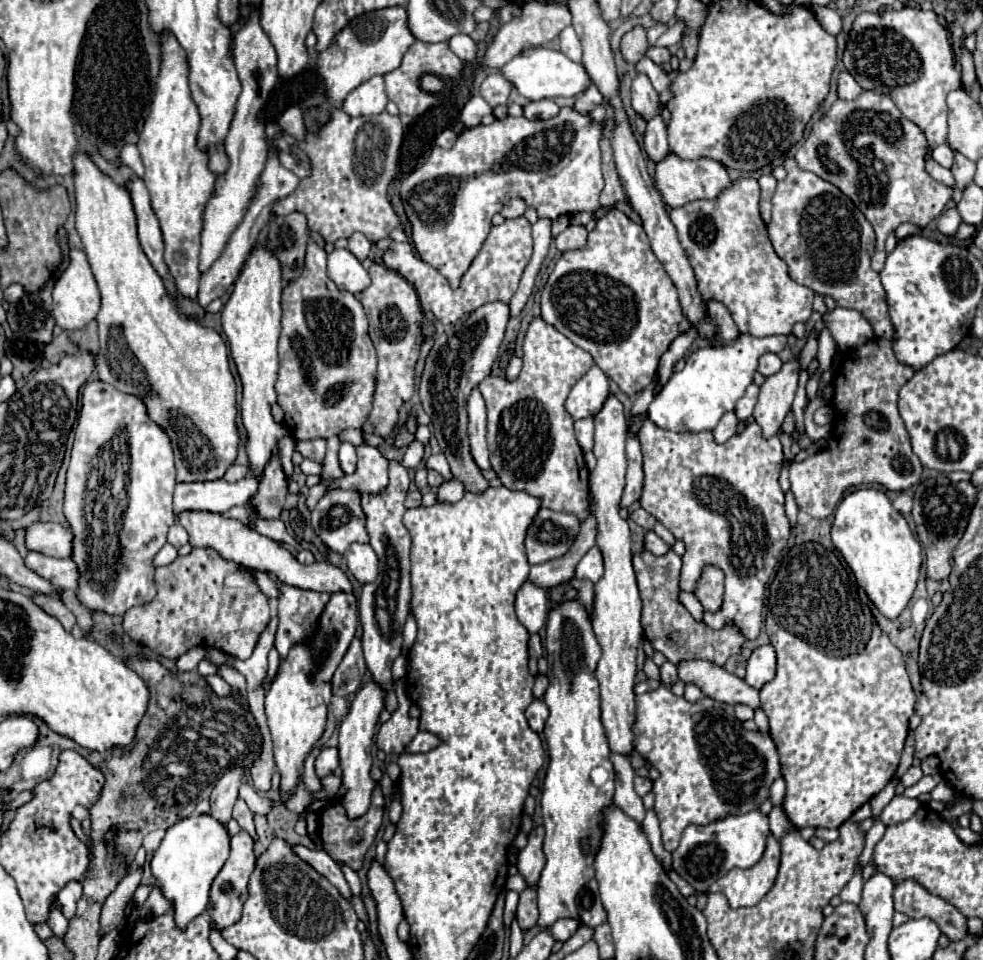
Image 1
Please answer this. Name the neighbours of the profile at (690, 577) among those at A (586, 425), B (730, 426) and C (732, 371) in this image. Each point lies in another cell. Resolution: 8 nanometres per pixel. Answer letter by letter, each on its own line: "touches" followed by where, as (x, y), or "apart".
A: apart
B: touches (721, 443)
C: touches (676, 432)

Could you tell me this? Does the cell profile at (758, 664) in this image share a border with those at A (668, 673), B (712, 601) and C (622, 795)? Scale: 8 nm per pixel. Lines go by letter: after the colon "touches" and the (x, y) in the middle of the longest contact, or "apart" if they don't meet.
A: apart
B: apart
C: apart

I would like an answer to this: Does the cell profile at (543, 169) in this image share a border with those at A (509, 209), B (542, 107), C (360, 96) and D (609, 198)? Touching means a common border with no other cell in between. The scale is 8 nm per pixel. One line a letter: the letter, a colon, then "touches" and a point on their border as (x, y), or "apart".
A: touches (512, 198)
B: touches (543, 119)
C: apart
D: touches (602, 172)

